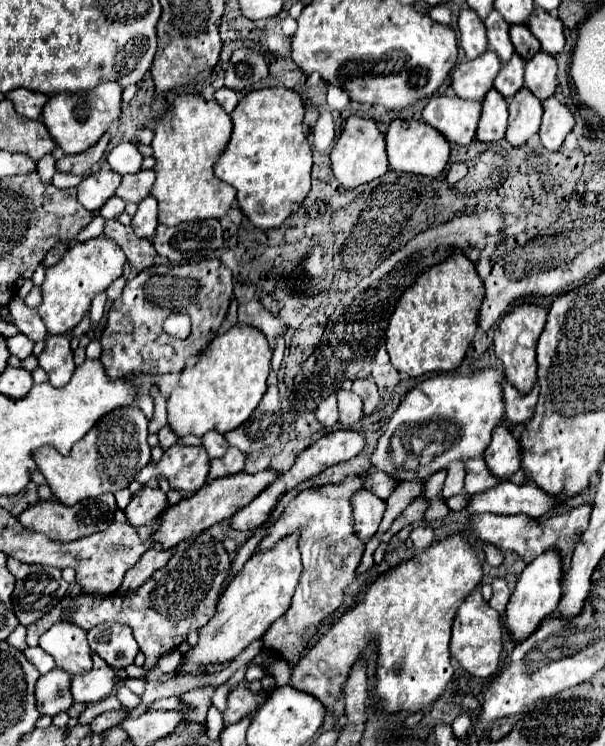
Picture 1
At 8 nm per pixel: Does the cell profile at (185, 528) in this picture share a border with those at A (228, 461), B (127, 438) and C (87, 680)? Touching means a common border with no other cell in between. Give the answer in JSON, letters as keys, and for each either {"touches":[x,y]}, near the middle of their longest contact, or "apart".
{"A":{"touches":[227,474]},"B":"apart","C":"apart"}

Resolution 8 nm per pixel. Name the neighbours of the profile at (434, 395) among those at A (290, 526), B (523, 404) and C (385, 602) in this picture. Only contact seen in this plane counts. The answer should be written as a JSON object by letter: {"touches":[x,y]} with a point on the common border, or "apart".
{"A":{"touches":[386,473]},"B":{"touches":[503,402]},"C":"apart"}

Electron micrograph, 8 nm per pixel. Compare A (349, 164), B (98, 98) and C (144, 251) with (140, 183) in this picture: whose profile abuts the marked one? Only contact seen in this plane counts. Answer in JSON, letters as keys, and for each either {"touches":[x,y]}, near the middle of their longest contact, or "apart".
{"A":"apart","B":"apart","C":"apart"}

